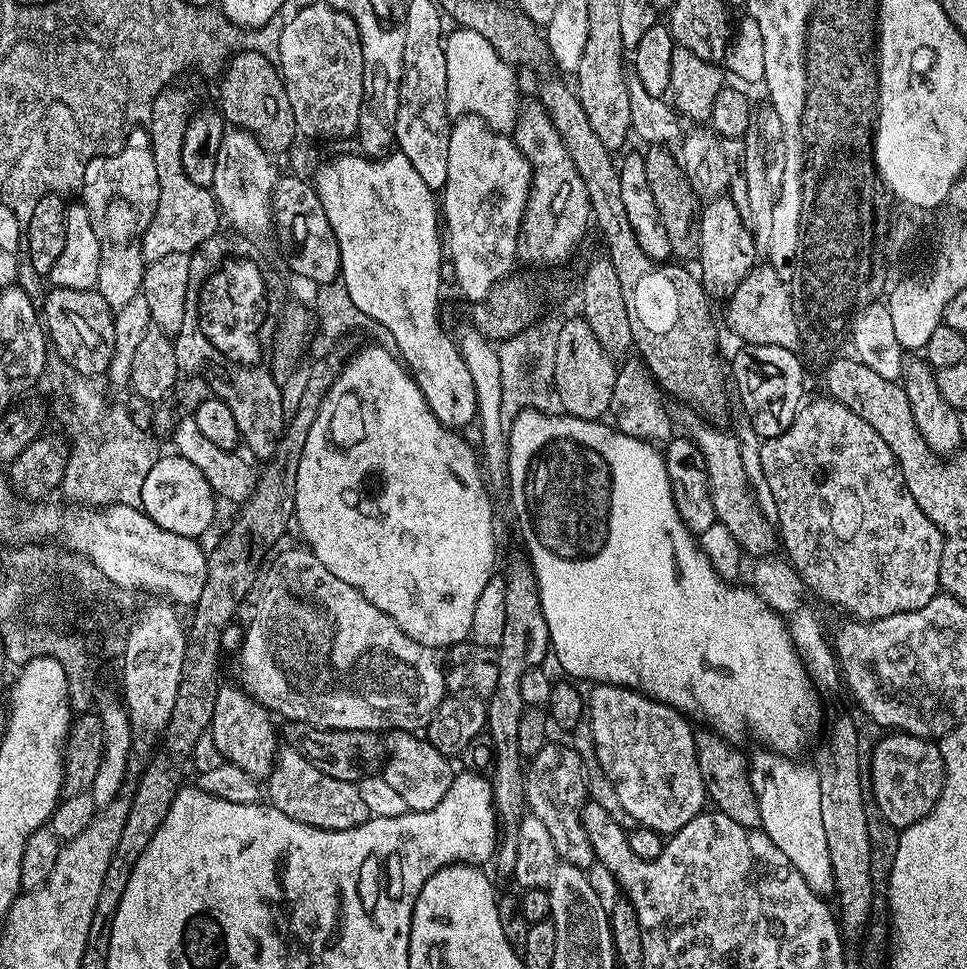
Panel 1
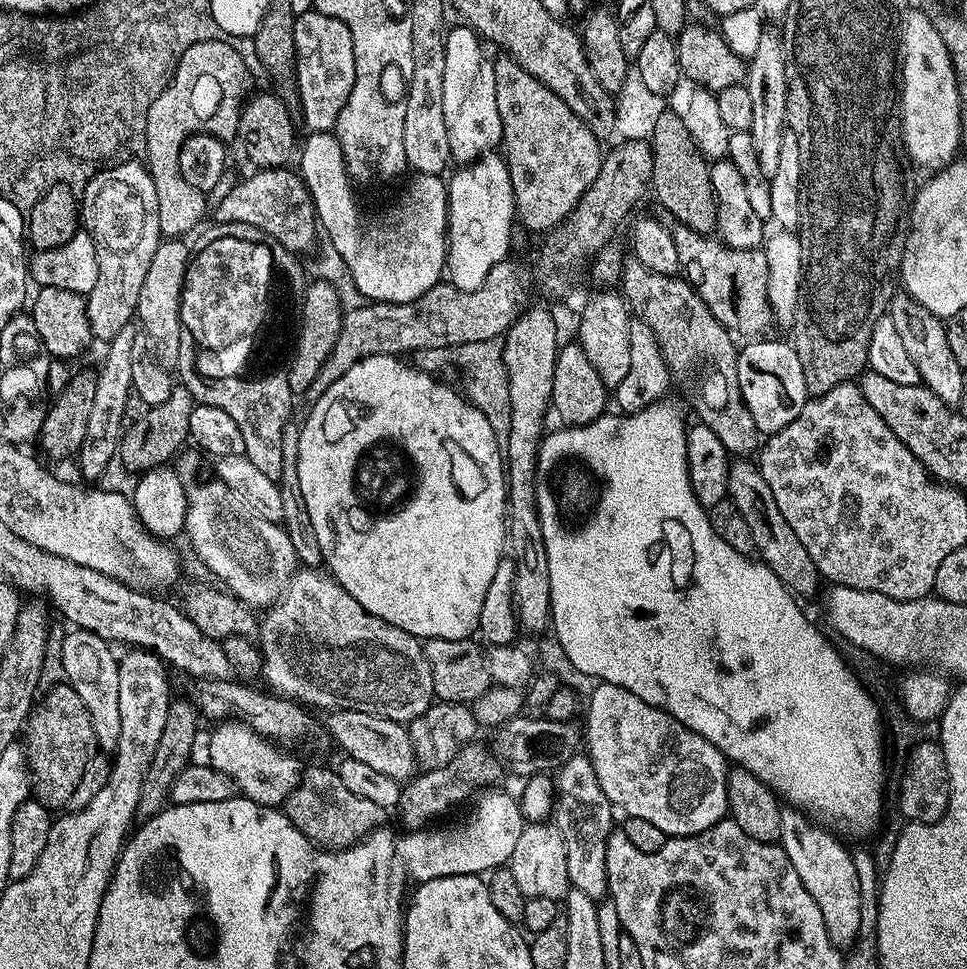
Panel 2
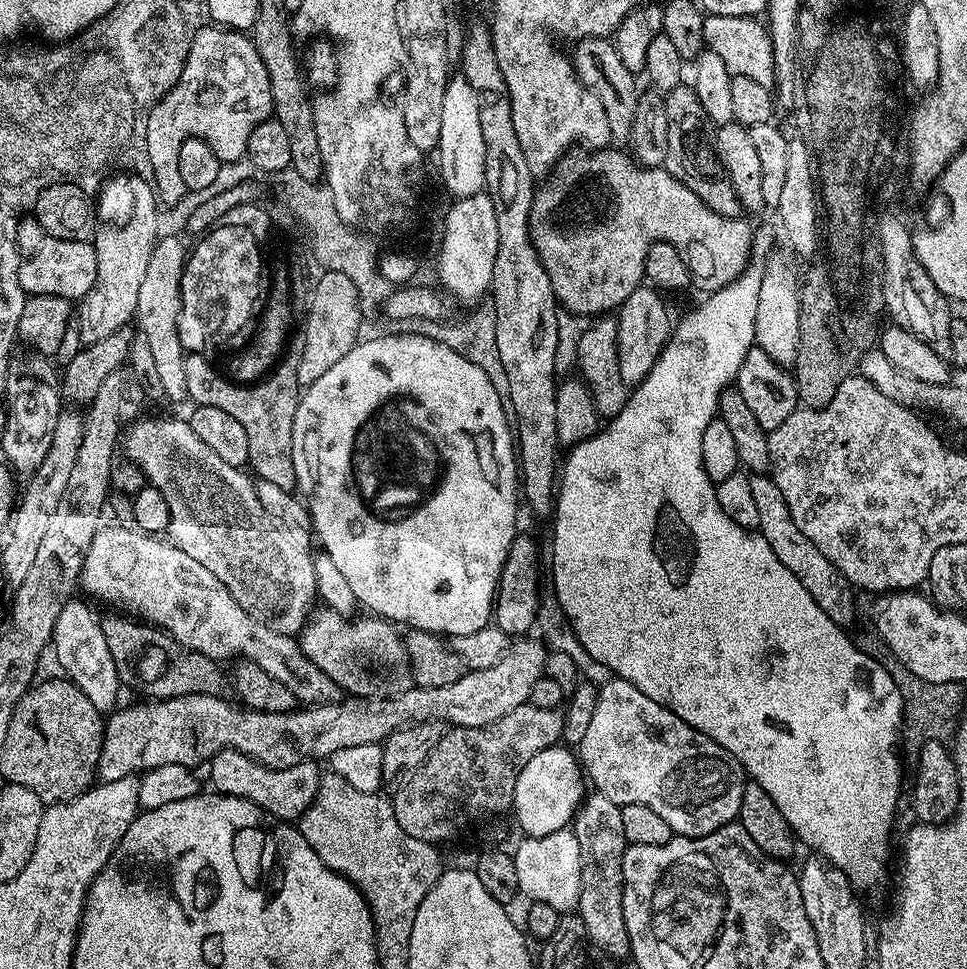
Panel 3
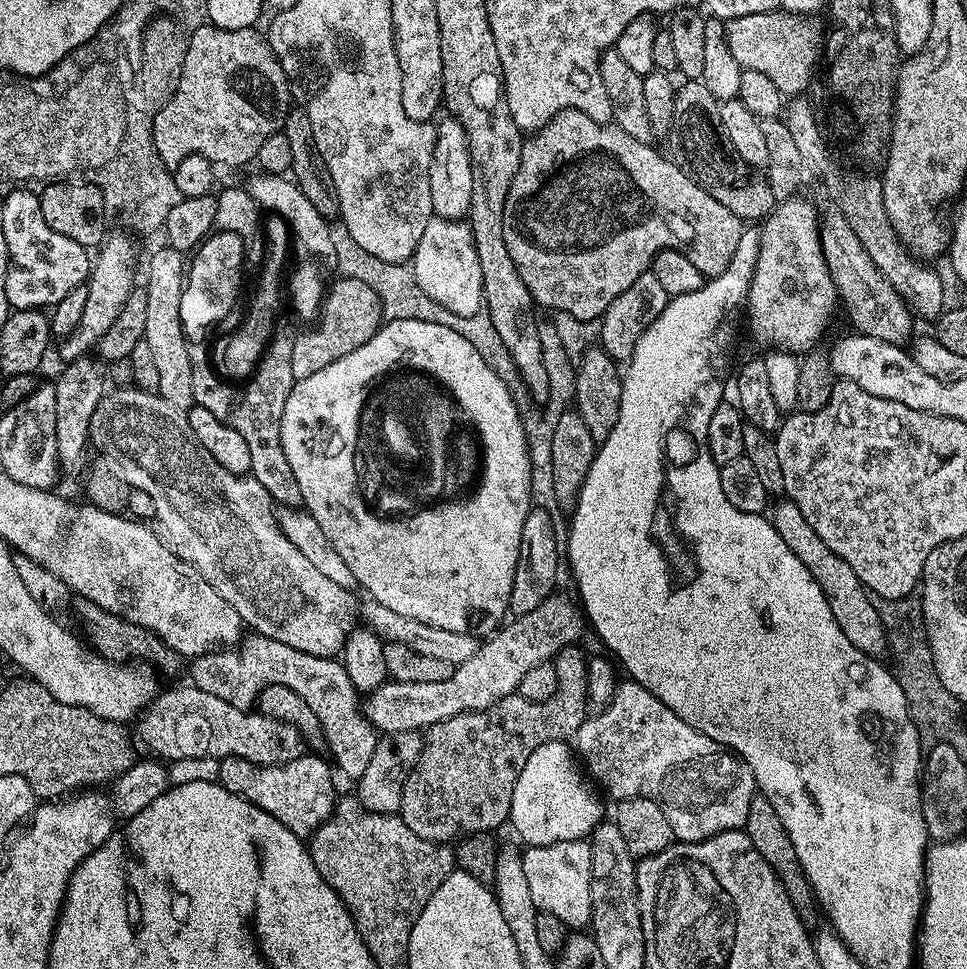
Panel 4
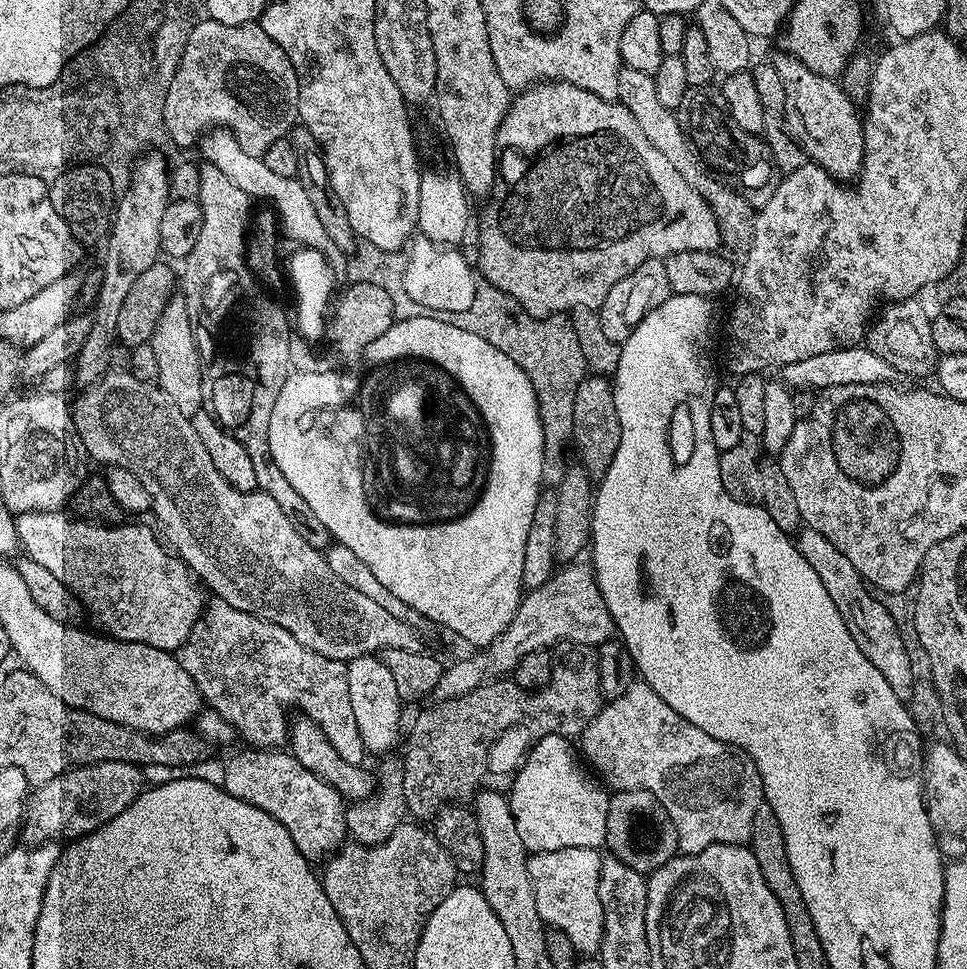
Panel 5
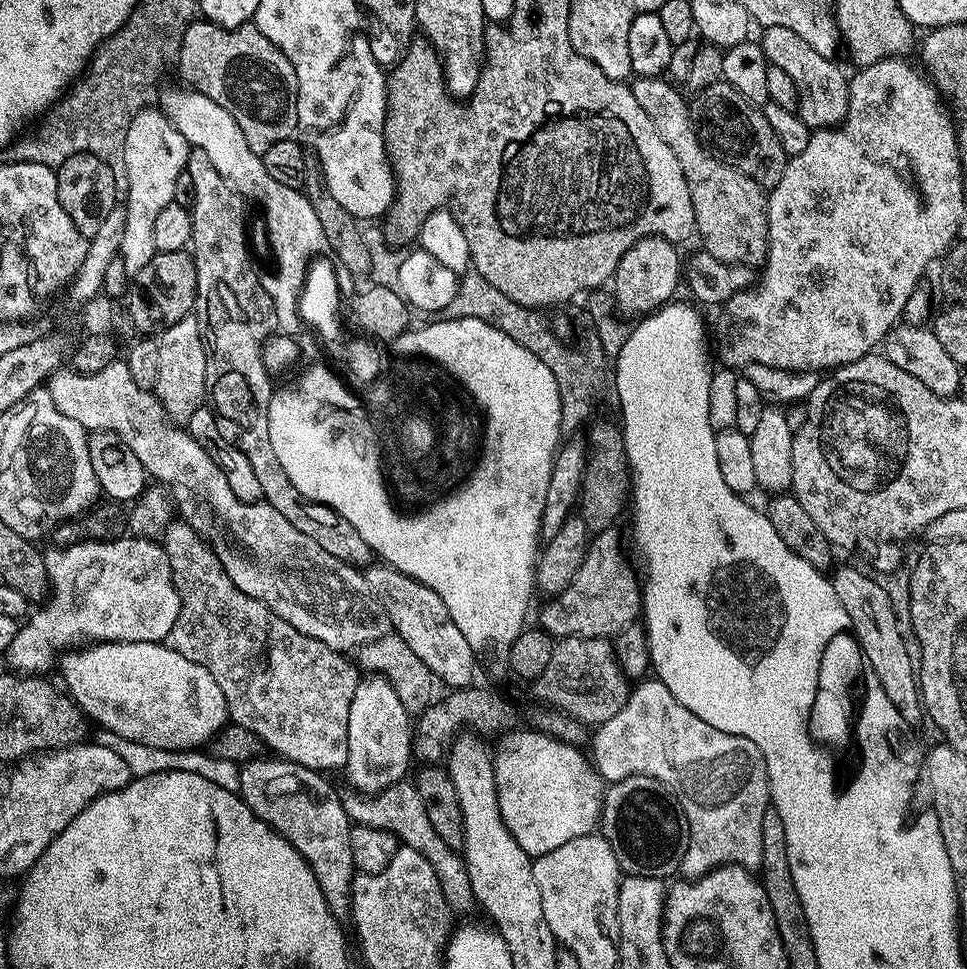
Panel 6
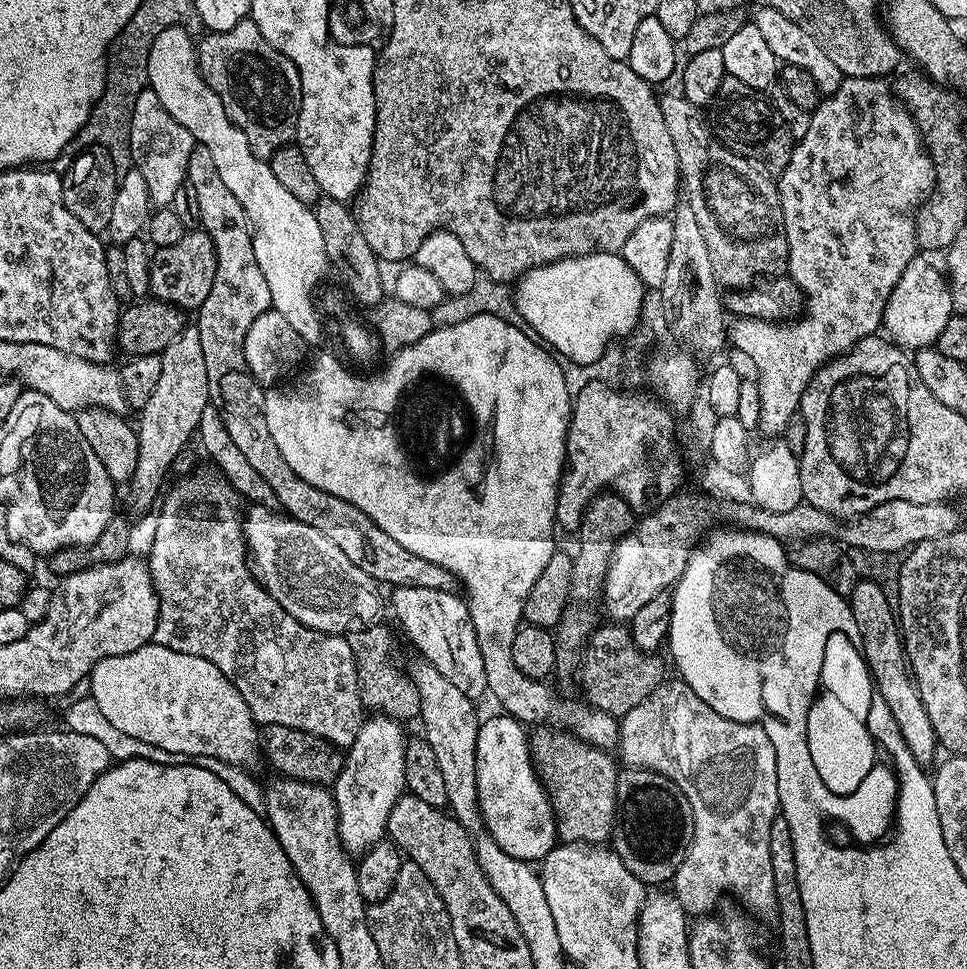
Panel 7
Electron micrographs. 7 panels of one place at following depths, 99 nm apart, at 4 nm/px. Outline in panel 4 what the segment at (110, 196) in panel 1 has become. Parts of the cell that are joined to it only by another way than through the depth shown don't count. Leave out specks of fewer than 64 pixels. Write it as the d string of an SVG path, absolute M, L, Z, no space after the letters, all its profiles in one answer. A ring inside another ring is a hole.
M109 235L98 249L94 267L86 281L88 286L86 306L83 307L81 324L69 336L59 341L60 356L64 362L69 362L91 353L96 344L114 326L114 318L118 318L122 306L126 306L126 298L134 291L132 284L132 267L136 264L136 252L132 249L132 240L128 236Z

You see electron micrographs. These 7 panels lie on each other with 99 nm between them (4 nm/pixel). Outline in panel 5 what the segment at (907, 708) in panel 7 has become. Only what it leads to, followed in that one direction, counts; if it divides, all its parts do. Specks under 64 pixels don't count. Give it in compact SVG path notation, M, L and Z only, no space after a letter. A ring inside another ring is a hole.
M807 526L801 527L795 542L802 558L806 558L806 562L810 562L814 569L814 574L818 574L818 582L826 586L826 594L830 594L834 606L838 606L838 612L844 614L846 626L854 642L858 642L862 654L866 654L866 658L874 662L874 670L878 670L878 674L882 674L882 678L890 682L890 690L894 690L894 694L898 694L900 700L908 702L914 690L913 671L910 670L905 643L902 642L894 618L890 616L883 599L869 587L858 574L858 570L854 570L850 558L846 558L846 554L842 554L842 550L838 550L838 546L830 542L830 538L818 534L818 530ZM848 604L852 604L852 612L848 609Z

